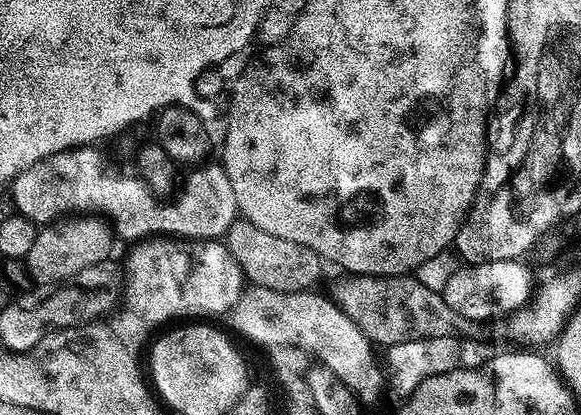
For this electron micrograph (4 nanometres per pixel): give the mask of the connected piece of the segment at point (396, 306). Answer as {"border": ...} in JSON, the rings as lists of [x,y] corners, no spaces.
{"border":[[[346,274],[334,284],[332,299],[375,345],[391,346],[413,340],[454,336],[478,336],[483,325],[465,320],[444,302],[441,292],[428,290],[414,274],[404,276],[360,276]]]}

